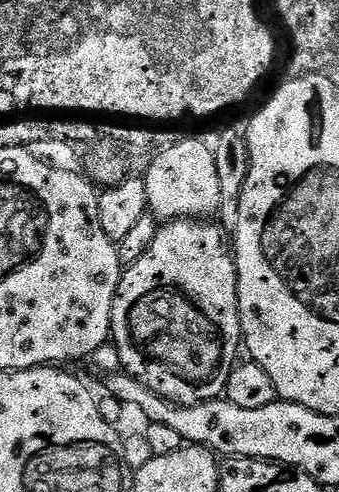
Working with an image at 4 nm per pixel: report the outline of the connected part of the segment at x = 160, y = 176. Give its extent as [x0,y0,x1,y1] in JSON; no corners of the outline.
[143,136,221,220]

